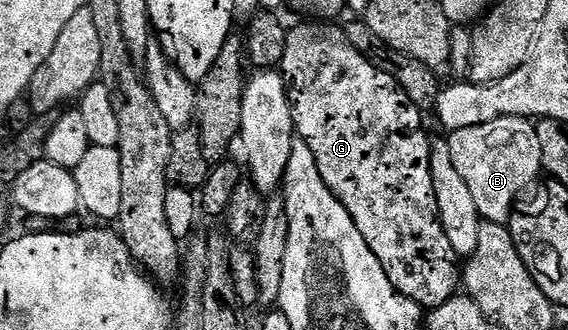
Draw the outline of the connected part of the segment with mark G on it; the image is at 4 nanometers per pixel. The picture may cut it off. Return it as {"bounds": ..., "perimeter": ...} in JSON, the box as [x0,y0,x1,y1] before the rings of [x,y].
{"bounds":[280,21,460,309],"perimeter":[[[298,21],[286,32],[286,44],[280,64],[280,74],[286,81],[286,94],[290,97],[290,108],[294,118],[294,130],[297,138],[303,139],[312,149],[312,157],[316,157],[316,169],[320,169],[320,177],[324,177],[324,185],[333,193],[348,209],[356,229],[368,241],[368,249],[376,253],[380,265],[384,265],[384,273],[388,273],[388,281],[392,281],[401,295],[416,301],[423,309],[433,309],[444,305],[449,299],[454,298],[460,287],[460,257],[452,249],[452,244],[448,242],[447,235],[444,234],[444,225],[438,216],[438,206],[434,196],[434,182],[430,172],[430,144],[431,136],[426,136],[426,131],[422,128],[422,111],[417,107],[415,100],[408,94],[388,73],[376,69],[372,61],[368,61],[358,52],[346,39],[345,30],[334,21]]]}

